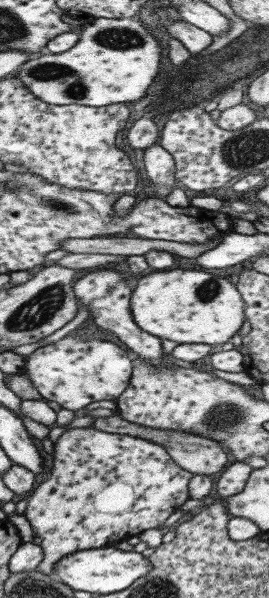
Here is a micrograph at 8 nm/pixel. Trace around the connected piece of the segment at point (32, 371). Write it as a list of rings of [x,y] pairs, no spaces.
[[[80,331],[46,344],[28,355],[19,373],[28,376],[44,399],[76,412],[102,399],[115,400],[128,388],[133,363],[128,352],[104,339],[80,339]]]

